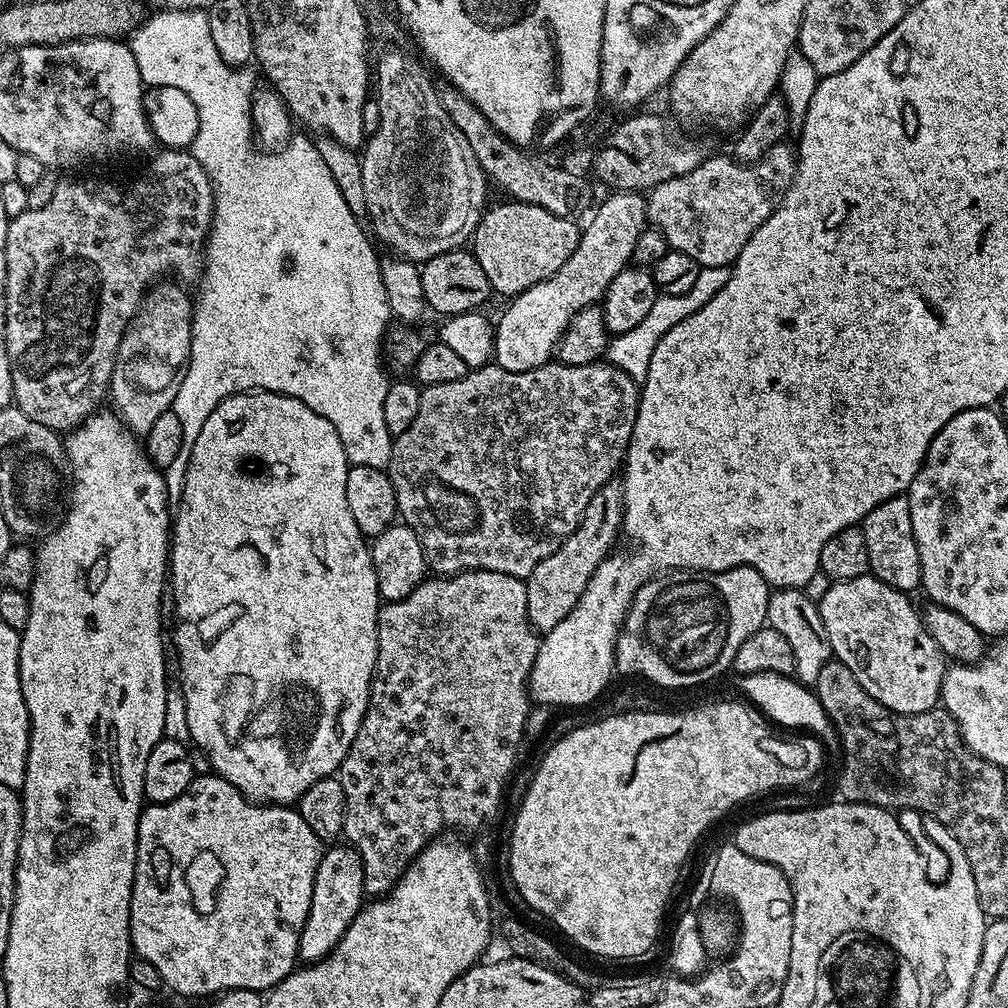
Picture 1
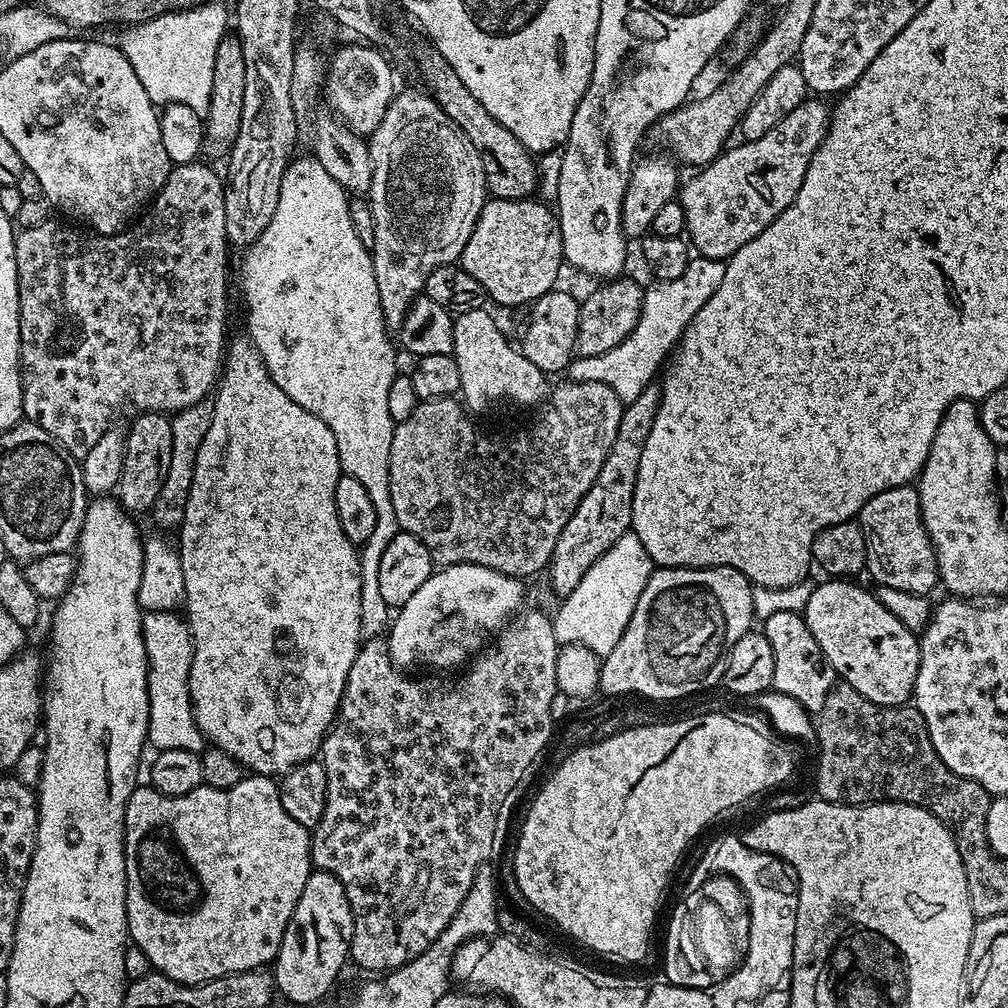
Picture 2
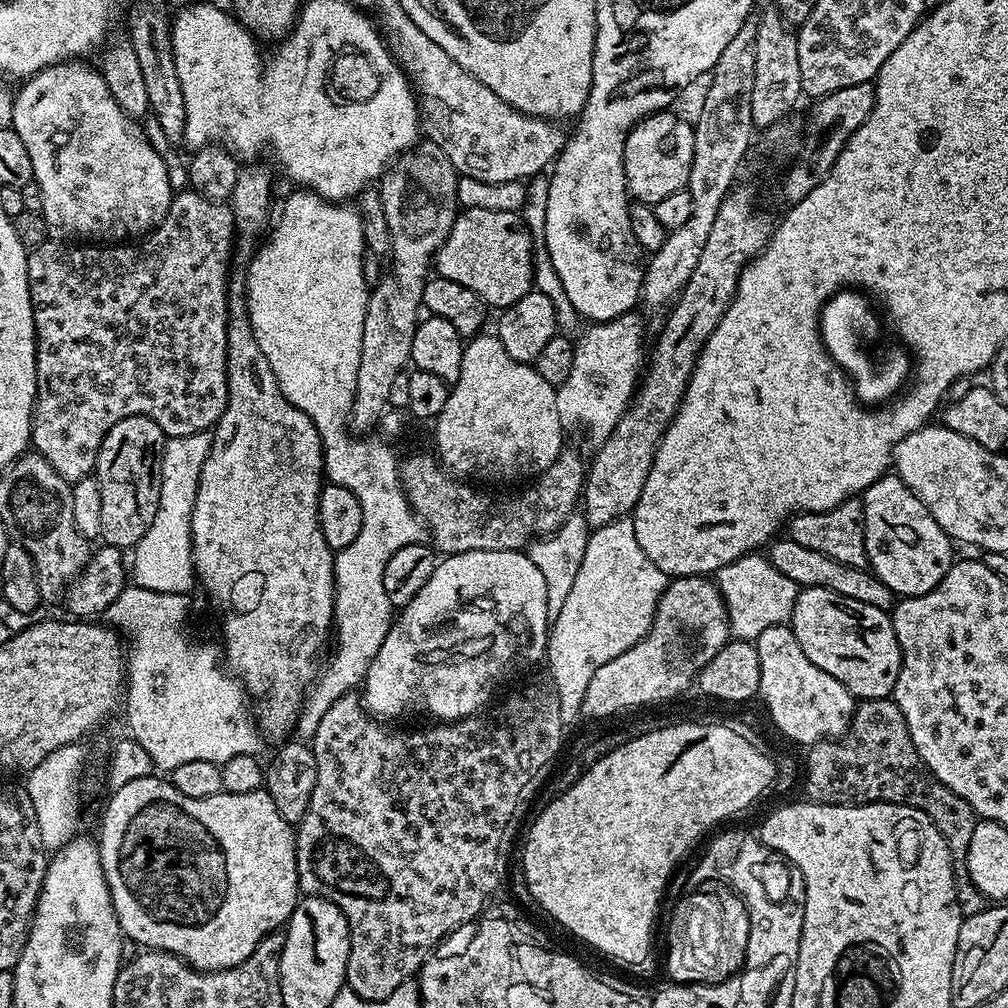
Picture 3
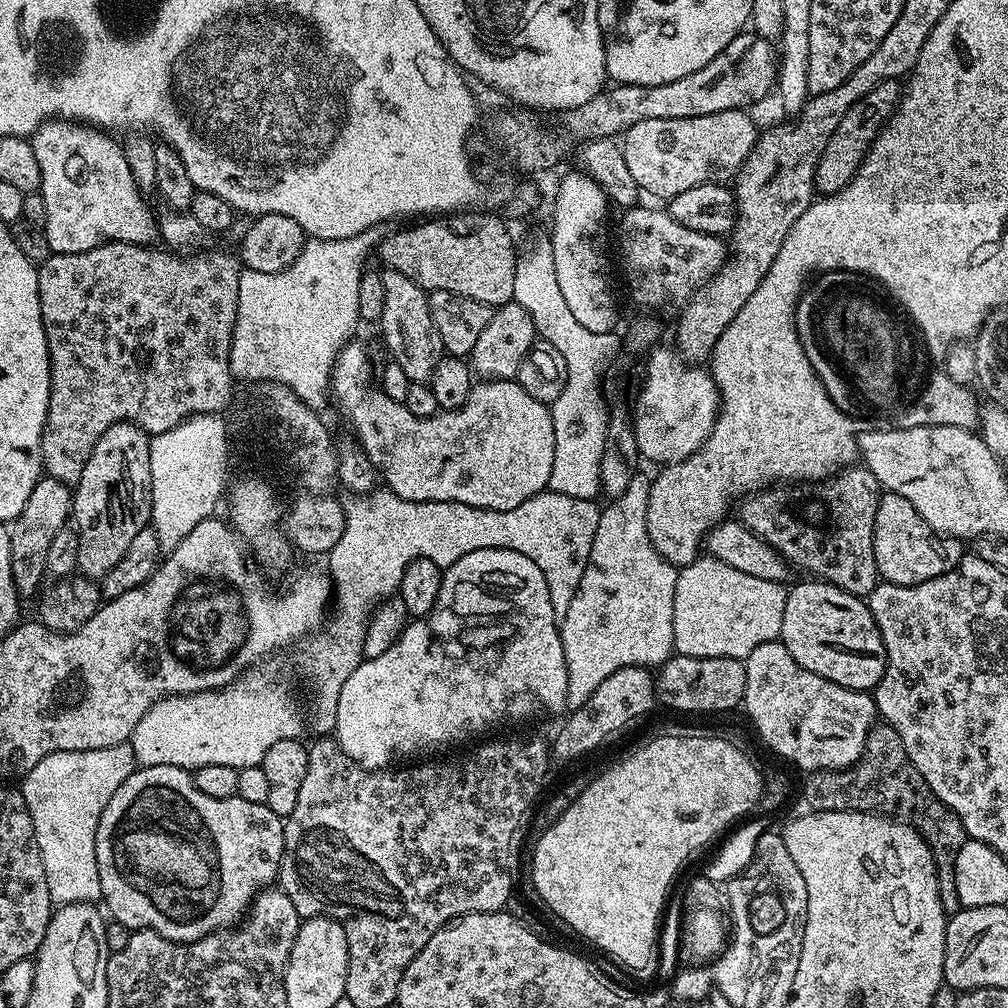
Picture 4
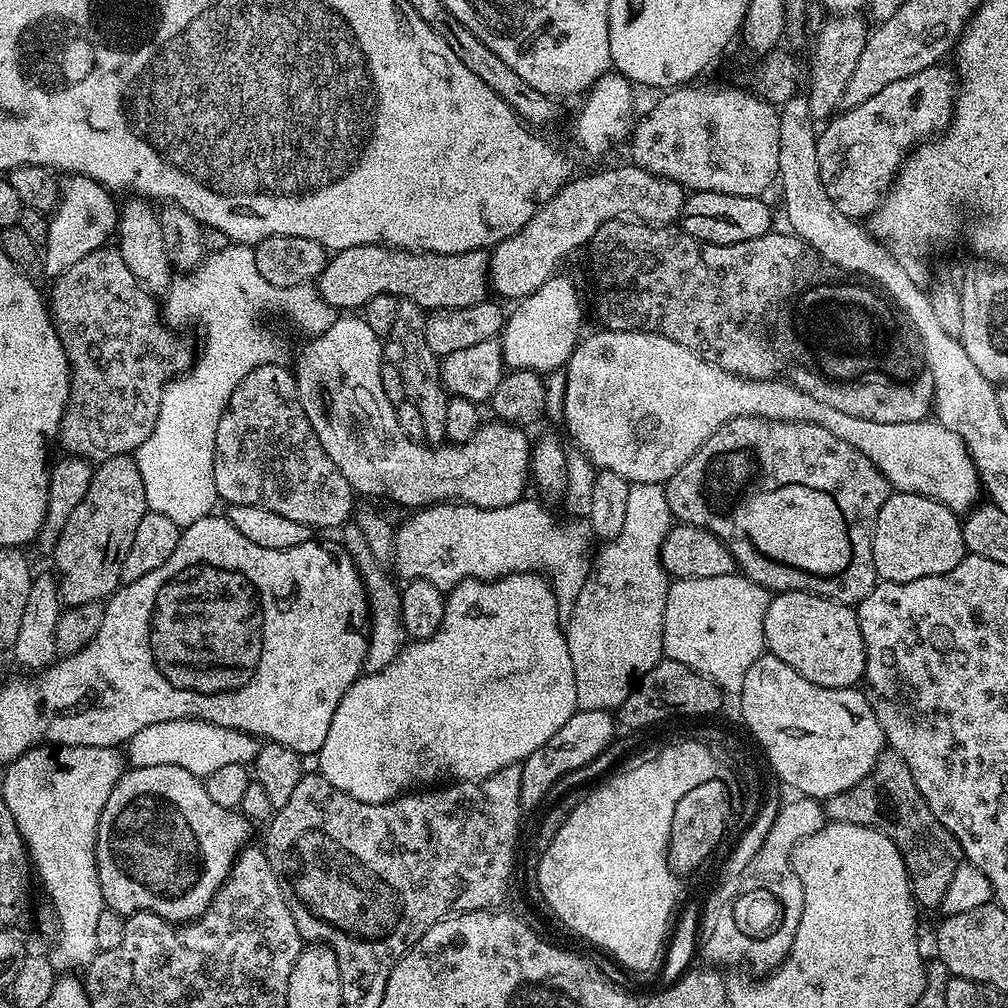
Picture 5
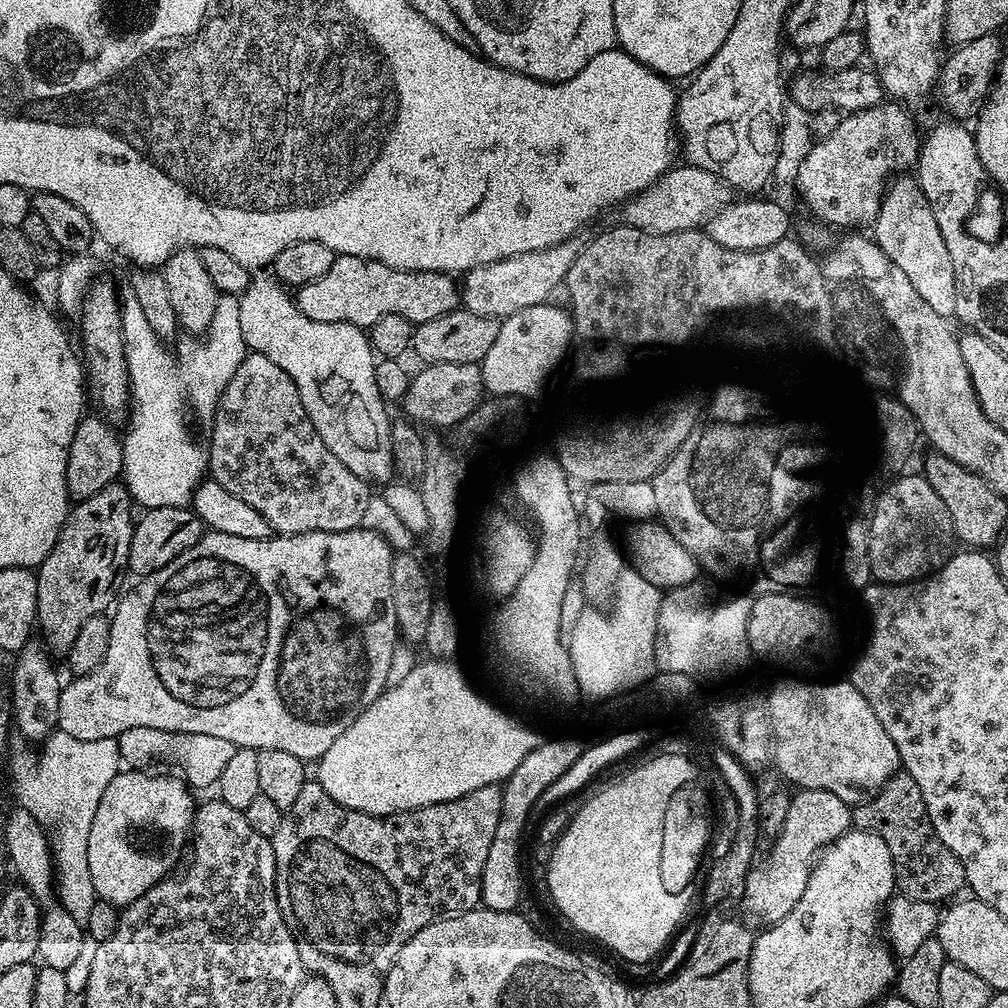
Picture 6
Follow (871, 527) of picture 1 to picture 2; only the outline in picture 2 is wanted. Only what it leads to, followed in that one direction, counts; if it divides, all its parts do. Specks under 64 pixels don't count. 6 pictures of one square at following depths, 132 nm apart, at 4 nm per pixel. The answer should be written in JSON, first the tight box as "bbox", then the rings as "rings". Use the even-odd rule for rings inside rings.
{"bbox":[858,484,938,594],"rings":[[[903,484],[890,490],[882,490],[882,494],[874,494],[870,502],[860,511],[858,523],[864,529],[866,546],[868,547],[867,575],[876,579],[877,585],[894,586],[894,590],[906,590],[914,594],[931,593],[932,587],[937,587],[938,573],[936,571],[936,555],[934,546],[928,537],[926,526],[920,513],[920,494],[912,484]]]}

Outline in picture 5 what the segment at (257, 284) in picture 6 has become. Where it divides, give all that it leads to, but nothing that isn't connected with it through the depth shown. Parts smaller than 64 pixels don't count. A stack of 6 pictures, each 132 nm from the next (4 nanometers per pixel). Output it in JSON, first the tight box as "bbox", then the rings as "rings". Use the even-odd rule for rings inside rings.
{"bbox":[294,315,532,510],"rings":[[[341,315],[332,323],[330,330],[311,337],[307,343],[294,367],[302,410],[310,426],[314,426],[314,434],[318,434],[318,442],[322,442],[322,450],[326,450],[326,454],[330,454],[330,462],[342,470],[342,478],[350,482],[353,493],[393,500],[407,510],[445,502],[473,504],[479,508],[505,508],[525,495],[524,487],[530,484],[532,444],[520,433],[523,431],[512,426],[484,426],[464,444],[445,442],[439,446],[414,441],[405,434],[402,426],[398,426],[396,405],[392,403],[391,396],[382,394],[382,382],[386,378],[382,337],[374,334],[359,315]]]}

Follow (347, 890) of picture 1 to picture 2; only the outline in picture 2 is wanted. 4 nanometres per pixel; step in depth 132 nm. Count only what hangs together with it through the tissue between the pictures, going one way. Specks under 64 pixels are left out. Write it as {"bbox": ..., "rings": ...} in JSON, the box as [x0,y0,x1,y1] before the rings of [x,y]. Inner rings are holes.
{"bbox":[274,870,352,1004],"rings":[[[313,870],[306,878],[306,886],[302,886],[302,898],[298,898],[298,906],[294,906],[294,914],[286,926],[286,934],[282,938],[282,946],[274,961],[274,988],[292,1004],[316,1004],[336,984],[340,971],[350,960],[352,942],[352,911],[346,898],[346,890],[338,878],[329,872]]]}

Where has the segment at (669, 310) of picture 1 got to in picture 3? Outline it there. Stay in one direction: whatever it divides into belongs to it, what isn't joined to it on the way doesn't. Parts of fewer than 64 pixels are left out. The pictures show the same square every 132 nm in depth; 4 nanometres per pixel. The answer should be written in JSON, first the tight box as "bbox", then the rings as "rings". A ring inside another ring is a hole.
{"bbox":[556,310,646,446],"rings":[[[633,310],[622,314],[613,320],[593,323],[575,341],[573,365],[569,377],[558,385],[556,401],[558,402],[558,418],[563,422],[565,429],[572,430],[575,424],[581,424],[588,431],[593,445],[599,446],[605,438],[618,426],[618,418],[626,411],[634,399],[638,387],[638,379],[642,374],[642,365],[646,360],[646,344],[644,348],[644,324],[640,321],[641,313]]]}

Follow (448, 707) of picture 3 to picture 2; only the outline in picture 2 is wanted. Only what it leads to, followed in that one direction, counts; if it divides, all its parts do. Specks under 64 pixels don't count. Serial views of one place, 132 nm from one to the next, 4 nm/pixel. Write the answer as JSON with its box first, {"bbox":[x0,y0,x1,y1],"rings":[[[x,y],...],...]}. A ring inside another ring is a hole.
{"bbox":[386,564,524,670],"rings":[[[449,564],[441,567],[439,570],[433,571],[430,578],[426,578],[426,582],[422,582],[422,586],[418,586],[418,590],[414,590],[414,594],[410,599],[398,609],[395,613],[394,619],[391,621],[390,627],[386,632],[386,639],[388,641],[388,659],[397,669],[400,670],[444,670],[440,668],[457,668],[463,669],[485,647],[488,632],[491,634],[499,633],[500,629],[513,619],[521,611],[522,605],[520,603],[524,600],[524,588],[519,579],[515,576],[507,576],[498,570],[490,570],[486,566],[474,566],[473,564]]]}

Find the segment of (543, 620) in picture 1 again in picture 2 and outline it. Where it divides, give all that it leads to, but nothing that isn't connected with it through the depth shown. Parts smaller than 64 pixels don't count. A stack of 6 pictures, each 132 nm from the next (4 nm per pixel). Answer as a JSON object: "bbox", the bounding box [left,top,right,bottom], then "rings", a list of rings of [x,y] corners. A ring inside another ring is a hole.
{"bbox":[546,382,660,597],"rings":[[[653,382],[624,406],[622,422],[618,422],[618,438],[614,438],[614,446],[610,446],[610,454],[606,454],[606,462],[602,462],[602,470],[598,470],[598,478],[594,478],[594,486],[586,490],[582,502],[574,510],[570,522],[562,526],[562,534],[558,534],[558,542],[548,562],[546,577],[557,592],[557,597],[568,596],[578,582],[582,582],[582,574],[622,538],[622,534],[633,527],[632,503],[634,502],[634,486],[638,482],[638,462],[642,462],[642,446],[646,446],[646,434],[650,434],[650,426],[654,426],[654,414],[658,414],[660,405],[660,384]]]}

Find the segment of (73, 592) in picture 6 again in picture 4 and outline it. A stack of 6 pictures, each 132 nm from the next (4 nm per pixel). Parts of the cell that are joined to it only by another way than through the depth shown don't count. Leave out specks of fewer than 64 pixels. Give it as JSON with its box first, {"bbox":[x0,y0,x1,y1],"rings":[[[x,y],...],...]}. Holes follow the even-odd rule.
{"bbox":[70,422,152,582],"rings":[[[125,422],[110,426],[94,446],[86,462],[86,470],[82,470],[82,478],[74,486],[70,520],[73,525],[76,523],[76,567],[79,574],[96,582],[103,581],[104,576],[122,562],[126,550],[130,550],[130,542],[138,538],[141,530],[149,527],[152,519],[149,441],[149,433],[135,424]]]}

